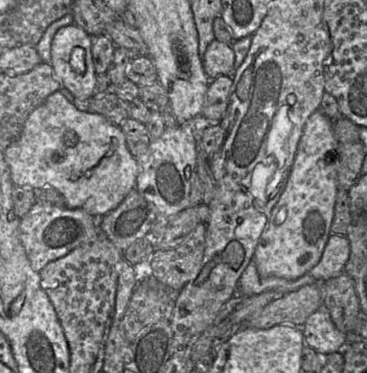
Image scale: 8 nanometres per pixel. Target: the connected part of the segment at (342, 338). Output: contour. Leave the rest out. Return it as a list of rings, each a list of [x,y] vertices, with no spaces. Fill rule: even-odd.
[[[321,306],[303,325],[305,345],[318,353],[343,352],[347,344],[345,333],[334,324],[329,310]]]

